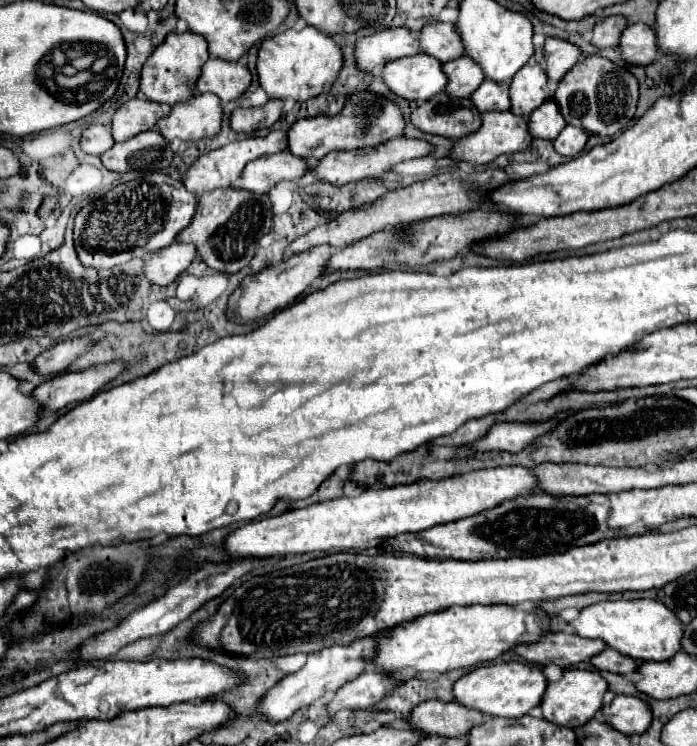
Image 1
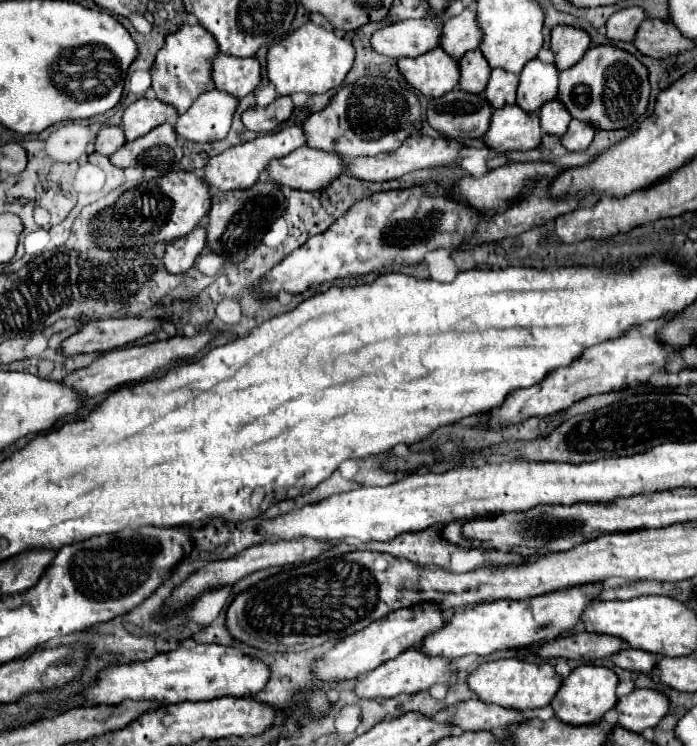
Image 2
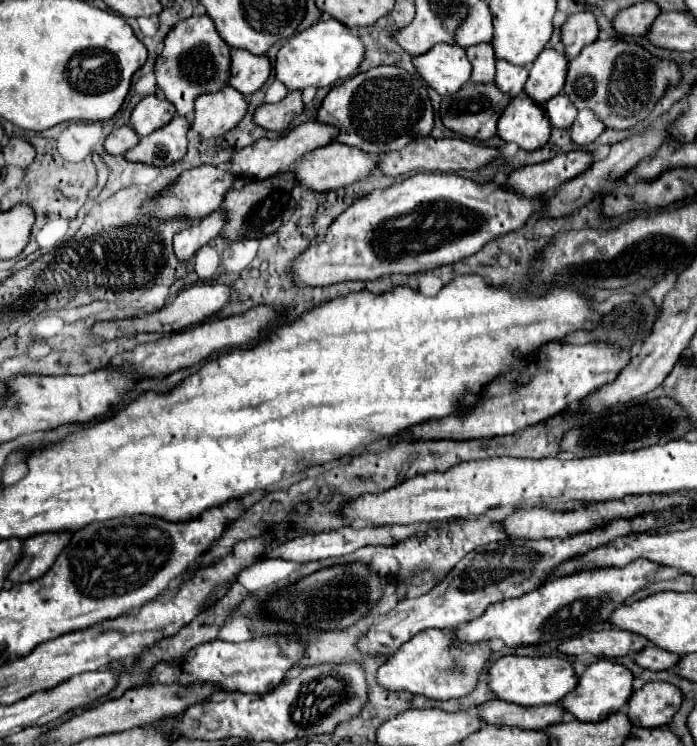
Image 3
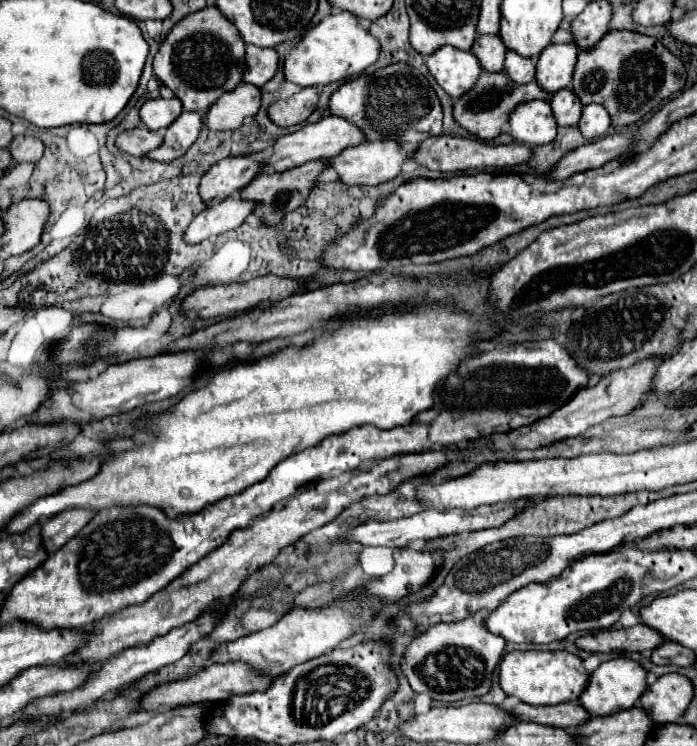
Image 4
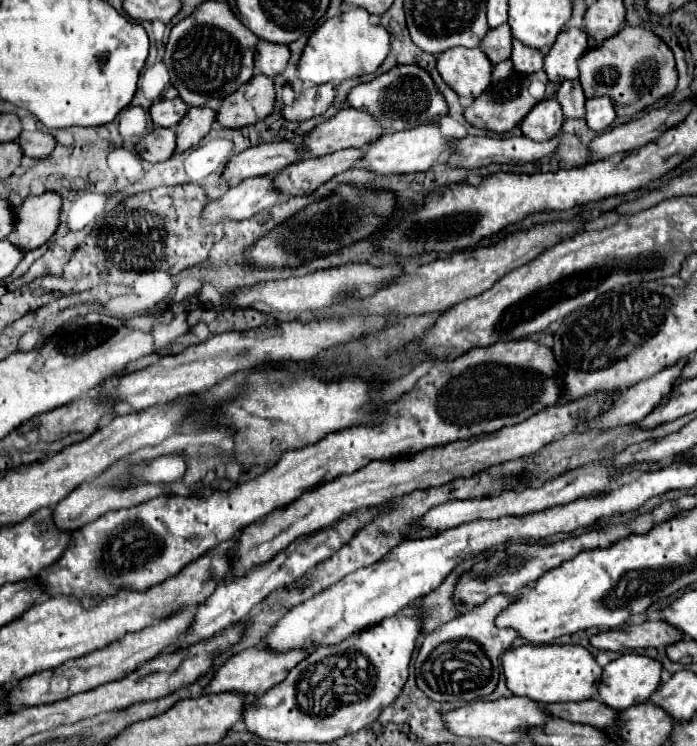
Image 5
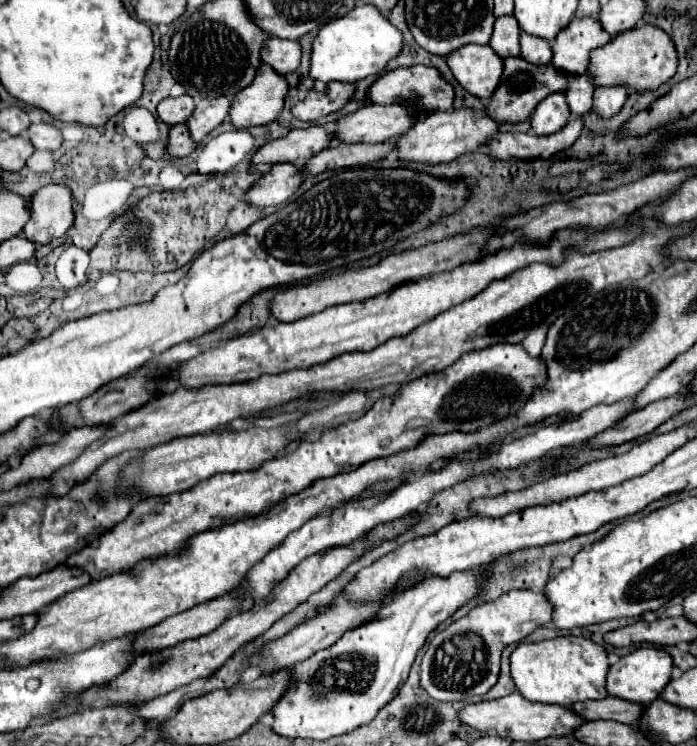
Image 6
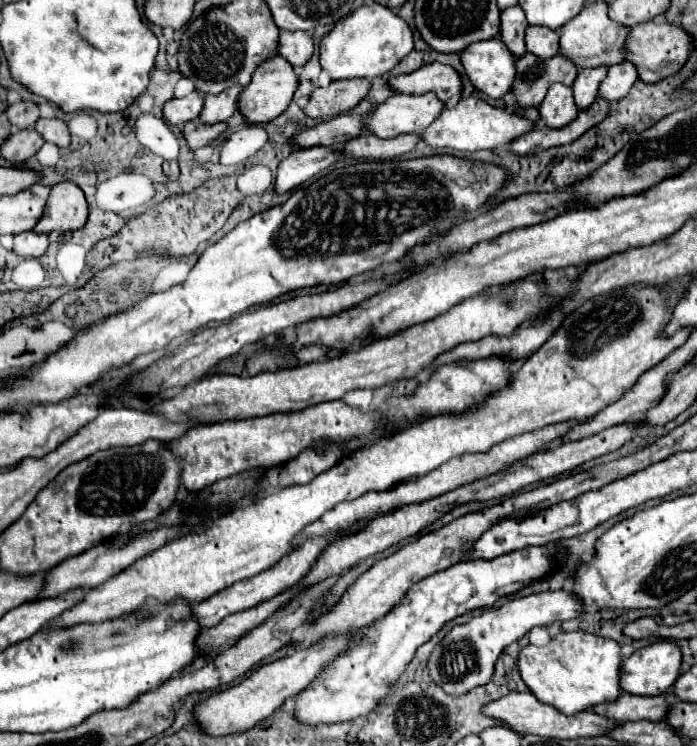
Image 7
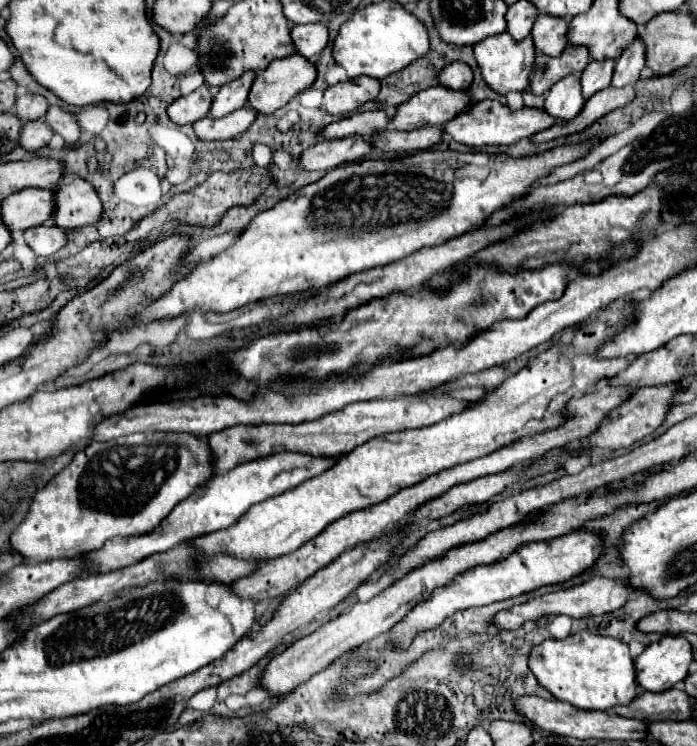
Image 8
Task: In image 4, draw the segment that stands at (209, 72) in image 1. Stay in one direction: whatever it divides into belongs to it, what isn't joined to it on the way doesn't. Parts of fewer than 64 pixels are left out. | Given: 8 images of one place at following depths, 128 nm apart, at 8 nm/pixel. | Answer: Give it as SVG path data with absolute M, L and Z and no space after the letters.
M254 44L246 46L244 82L262 88L268 80L274 78L276 70L278 70L278 54L274 48L256 48Z

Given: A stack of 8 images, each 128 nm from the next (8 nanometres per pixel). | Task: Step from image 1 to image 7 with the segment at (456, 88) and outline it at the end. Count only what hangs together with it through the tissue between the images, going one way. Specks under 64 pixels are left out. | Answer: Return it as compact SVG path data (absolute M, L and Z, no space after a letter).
M512 6L502 12L502 24L500 24L500 38L508 46L508 50L516 56L522 56L526 52L524 44L524 32L528 28L528 20L524 16L524 10L520 6Z

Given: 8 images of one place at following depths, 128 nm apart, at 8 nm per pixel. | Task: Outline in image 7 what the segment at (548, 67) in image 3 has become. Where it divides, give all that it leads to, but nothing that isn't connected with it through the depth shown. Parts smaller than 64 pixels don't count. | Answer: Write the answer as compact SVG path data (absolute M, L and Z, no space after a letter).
M594 2L588 4L580 16L574 16L568 24L564 24L564 28L560 28L560 54L570 58L578 68L612 66L626 60L624 38L628 38L628 32L628 28L608 18L606 2Z

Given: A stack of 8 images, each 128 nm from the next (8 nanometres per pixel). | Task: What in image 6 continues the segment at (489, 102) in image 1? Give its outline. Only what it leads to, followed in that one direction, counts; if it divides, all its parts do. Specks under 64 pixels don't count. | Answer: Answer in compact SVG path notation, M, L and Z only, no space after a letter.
M522 32L520 46L522 46L524 60L528 60L532 64L550 64L552 48L550 48L548 40L540 40L538 36L528 36L526 32Z

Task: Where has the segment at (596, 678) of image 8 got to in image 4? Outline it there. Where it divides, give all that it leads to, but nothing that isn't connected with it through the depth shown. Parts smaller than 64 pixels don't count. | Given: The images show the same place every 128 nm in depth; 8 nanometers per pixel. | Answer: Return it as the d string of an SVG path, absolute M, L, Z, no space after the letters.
M526 650L526 652L510 652L500 662L500 686L508 696L516 696L526 704L548 706L560 702L572 702L580 698L580 692L588 686L590 672L584 668L582 660L566 650L556 650L550 654L542 654L548 650Z

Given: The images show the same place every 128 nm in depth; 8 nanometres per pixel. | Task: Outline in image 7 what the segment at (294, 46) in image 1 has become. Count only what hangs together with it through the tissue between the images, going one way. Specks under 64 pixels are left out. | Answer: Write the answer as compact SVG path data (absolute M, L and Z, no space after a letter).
M364 4L348 18L338 22L334 30L320 42L320 64L330 72L332 80L376 78L390 72L414 48L412 28L390 8L382 4Z

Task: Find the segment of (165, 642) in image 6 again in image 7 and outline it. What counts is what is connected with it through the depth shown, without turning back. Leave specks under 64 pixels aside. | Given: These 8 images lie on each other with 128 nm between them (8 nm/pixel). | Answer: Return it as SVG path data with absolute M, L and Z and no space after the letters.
M358 520L356 524L352 524L352 528L346 528L346 530L340 530L340 532L330 532L330 536L314 536L312 540L306 540L300 548L296 548L292 554L284 556L284 560L280 560L280 564L276 564L276 568L268 568L268 572L262 572L260 576L252 576L252 580L240 580L240 582L232 584L232 588L224 588L224 592L218 592L216 596L210 596L208 600L204 600L204 604L196 604L194 606L194 614L200 620L200 626L202 628L212 628L224 616L230 616L230 614L242 612L246 608L258 606L260 602L266 602L266 600L278 596L280 592L286 592L288 588L294 588L312 570L312 564L316 562L316 558L320 556L320 552L324 552L324 548L328 544L332 544L332 540L346 538L346 536L358 532L358 530L364 530L368 526L368 522L370 520Z

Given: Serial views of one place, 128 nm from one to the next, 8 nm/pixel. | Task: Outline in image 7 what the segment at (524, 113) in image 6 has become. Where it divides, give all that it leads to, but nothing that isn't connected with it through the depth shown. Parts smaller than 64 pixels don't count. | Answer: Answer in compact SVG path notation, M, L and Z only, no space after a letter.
M528 52L516 60L516 80L512 92L516 94L520 106L538 106L544 100L550 84L562 82L572 86L576 74L576 64L572 64L572 60L562 54L540 60Z

